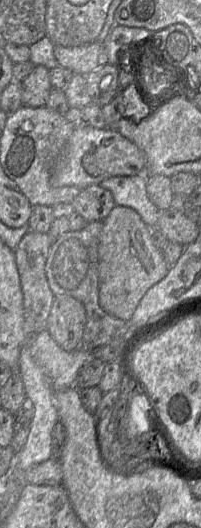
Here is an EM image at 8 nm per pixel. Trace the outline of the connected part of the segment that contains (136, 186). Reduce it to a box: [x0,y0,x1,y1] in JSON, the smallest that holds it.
[99,175,160,226]

